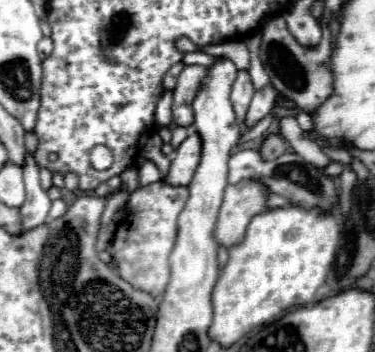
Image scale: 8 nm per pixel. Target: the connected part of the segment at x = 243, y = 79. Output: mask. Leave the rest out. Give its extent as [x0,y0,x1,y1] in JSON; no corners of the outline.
[231,71,255,125]

